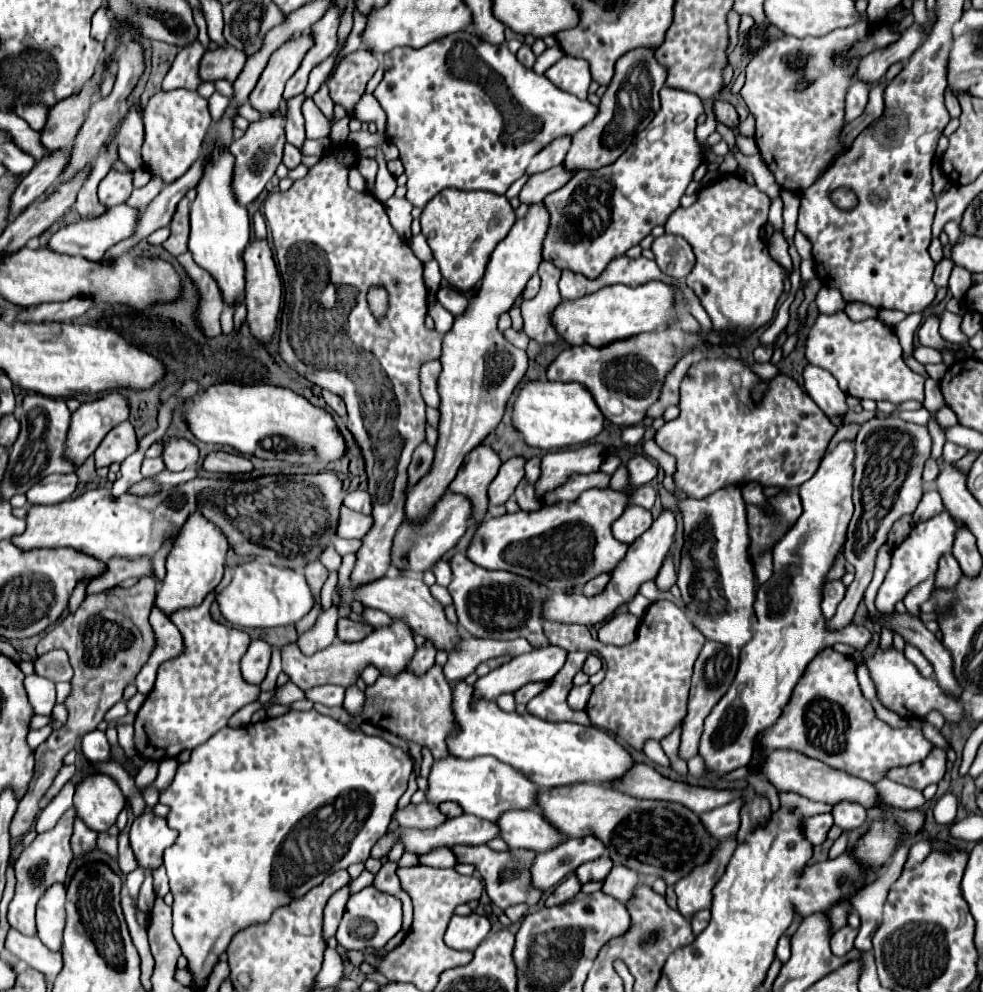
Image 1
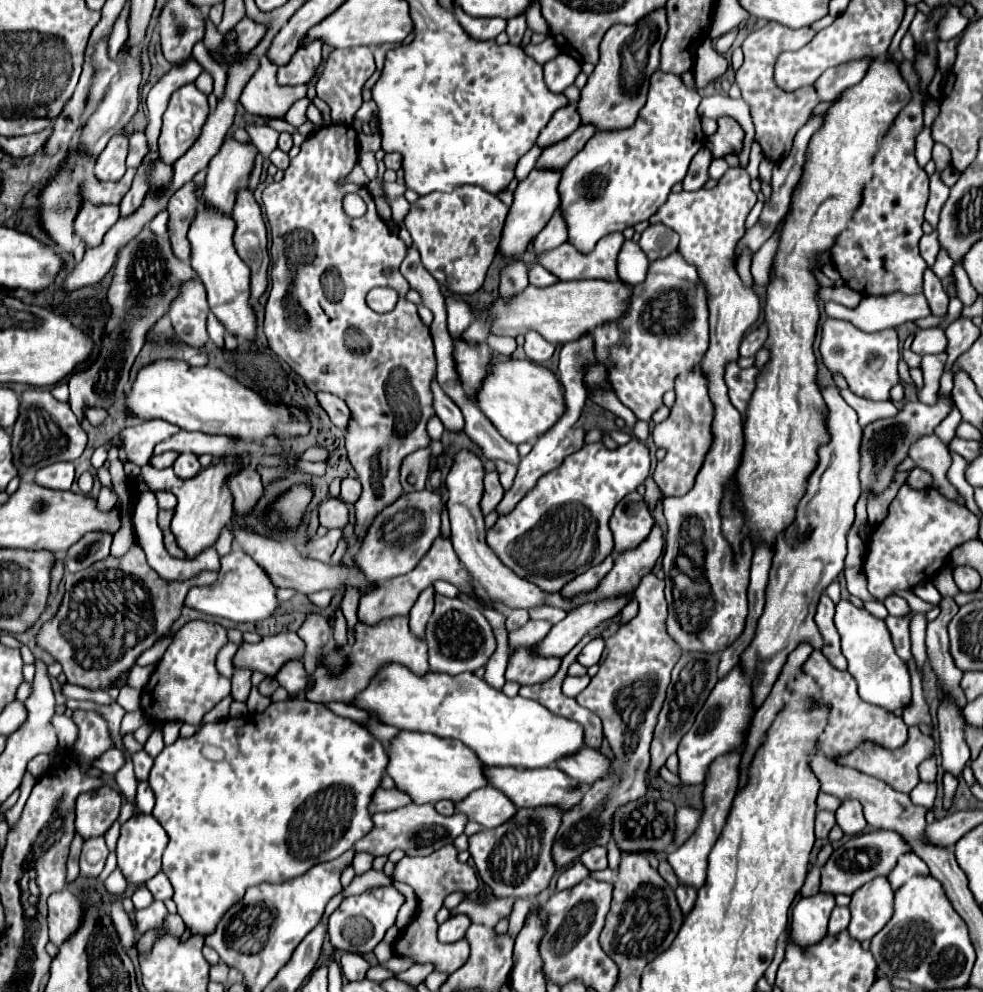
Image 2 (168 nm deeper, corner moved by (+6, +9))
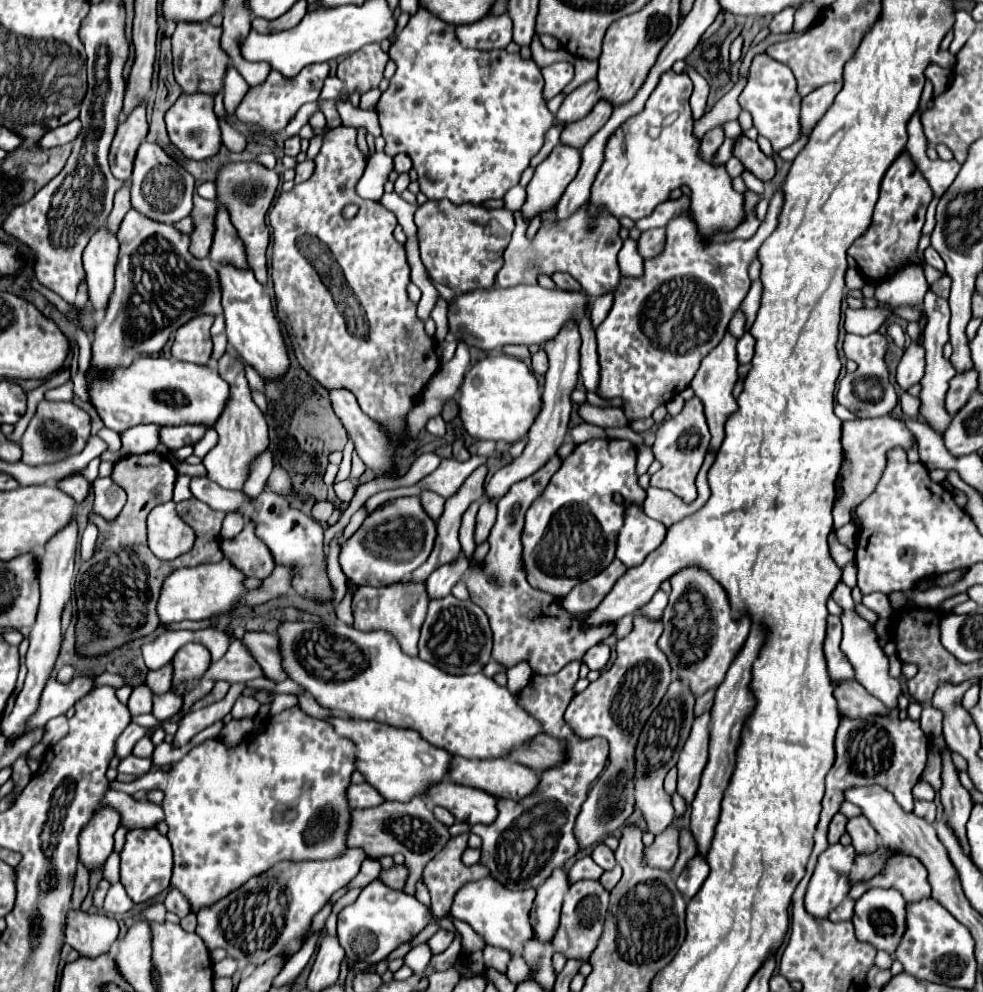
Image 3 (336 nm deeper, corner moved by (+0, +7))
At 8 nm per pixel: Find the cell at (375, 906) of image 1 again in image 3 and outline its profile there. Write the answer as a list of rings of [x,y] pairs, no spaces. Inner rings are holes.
[[[377,878],[359,893],[359,897],[351,905],[347,905],[339,913],[337,935],[339,935],[339,943],[345,949],[349,961],[379,963],[399,945],[417,937],[431,923],[439,923],[439,927],[453,931],[453,925],[447,917],[435,917],[431,913],[431,909],[427,905],[419,903],[413,895],[395,891],[395,889],[383,885]]]

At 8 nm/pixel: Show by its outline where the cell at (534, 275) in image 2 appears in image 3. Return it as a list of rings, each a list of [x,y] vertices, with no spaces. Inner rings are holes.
[[[555,273],[555,275],[553,275],[553,281],[555,281],[557,287],[563,289],[563,291],[581,291],[581,285],[579,285],[569,273]]]

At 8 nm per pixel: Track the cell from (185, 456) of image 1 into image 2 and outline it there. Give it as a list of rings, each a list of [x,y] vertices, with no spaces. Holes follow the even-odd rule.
[[[191,451],[179,453],[179,457],[177,457],[175,463],[173,463],[173,471],[175,471],[179,477],[183,477],[183,479],[195,477],[195,475],[199,473],[199,469],[201,469],[199,459],[197,459],[197,455],[191,453]]]

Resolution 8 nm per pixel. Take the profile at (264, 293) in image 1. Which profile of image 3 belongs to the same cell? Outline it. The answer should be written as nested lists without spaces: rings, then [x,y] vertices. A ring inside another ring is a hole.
[[[225,163],[215,177],[217,187],[217,201],[227,209],[233,227],[237,229],[239,237],[247,247],[247,261],[255,273],[255,279],[265,285],[267,281],[267,245],[269,245],[269,229],[265,225],[265,215],[271,207],[279,185],[279,175],[273,169],[263,167],[261,163]]]

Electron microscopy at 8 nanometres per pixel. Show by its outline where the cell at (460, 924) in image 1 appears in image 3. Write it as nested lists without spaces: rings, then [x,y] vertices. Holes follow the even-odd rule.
[[[439,929],[439,931],[427,941],[427,945],[429,945],[431,953],[437,955],[437,953],[443,953],[443,951],[451,945],[451,941],[453,941],[453,933],[451,933],[451,931],[445,931],[445,929]]]

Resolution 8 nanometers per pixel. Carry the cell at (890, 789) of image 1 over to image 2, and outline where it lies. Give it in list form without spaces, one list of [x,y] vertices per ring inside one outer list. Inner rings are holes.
[[[919,783],[919,785],[909,793],[909,797],[911,797],[913,803],[931,809],[931,807],[933,807],[933,799],[935,799],[935,783]]]

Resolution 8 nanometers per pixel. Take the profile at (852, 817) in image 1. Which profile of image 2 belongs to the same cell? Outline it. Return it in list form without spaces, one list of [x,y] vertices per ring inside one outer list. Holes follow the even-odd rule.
[[[843,801],[841,807],[835,811],[835,817],[837,825],[843,829],[845,835],[857,835],[867,825],[859,801]]]

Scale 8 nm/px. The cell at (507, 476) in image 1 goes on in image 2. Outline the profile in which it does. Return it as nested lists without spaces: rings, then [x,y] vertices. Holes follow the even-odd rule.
[[[497,471],[487,473],[487,475],[485,475],[485,493],[483,493],[483,501],[481,501],[481,505],[483,505],[483,509],[485,509],[485,515],[491,513],[491,511],[499,505],[503,493],[505,493],[505,489],[501,487],[499,473],[497,473]]]

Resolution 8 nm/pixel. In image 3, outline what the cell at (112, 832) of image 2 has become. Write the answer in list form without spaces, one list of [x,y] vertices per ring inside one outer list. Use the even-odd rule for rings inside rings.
[[[113,853],[107,863],[105,863],[105,869],[103,869],[103,879],[109,881],[111,885],[115,885],[119,881],[119,855]]]

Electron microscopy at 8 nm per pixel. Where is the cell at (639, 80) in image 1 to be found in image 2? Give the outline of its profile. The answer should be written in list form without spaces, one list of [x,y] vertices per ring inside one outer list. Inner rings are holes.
[[[665,9],[643,17],[637,25],[613,25],[601,41],[601,59],[595,65],[587,85],[581,89],[577,113],[583,125],[593,125],[597,131],[629,129],[645,105],[649,77],[659,69],[659,49],[667,33]]]

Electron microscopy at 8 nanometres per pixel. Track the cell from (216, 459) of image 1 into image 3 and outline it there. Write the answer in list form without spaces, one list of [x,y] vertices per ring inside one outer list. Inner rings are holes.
[[[245,523],[245,529],[237,537],[223,539],[221,549],[225,559],[229,559],[231,565],[239,569],[245,577],[265,579],[273,571],[275,561],[253,531],[255,527],[251,527],[251,523]]]

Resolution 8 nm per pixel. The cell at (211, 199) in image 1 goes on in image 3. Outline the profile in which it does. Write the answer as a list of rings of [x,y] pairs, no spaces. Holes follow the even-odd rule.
[[[219,265],[219,279],[223,287],[223,309],[225,309],[225,325],[231,347],[239,353],[239,357],[251,365],[261,379],[277,381],[285,377],[289,371],[289,355],[287,345],[281,335],[279,319],[273,313],[273,303],[265,293],[263,285],[255,279],[253,271],[235,269],[231,265]]]

